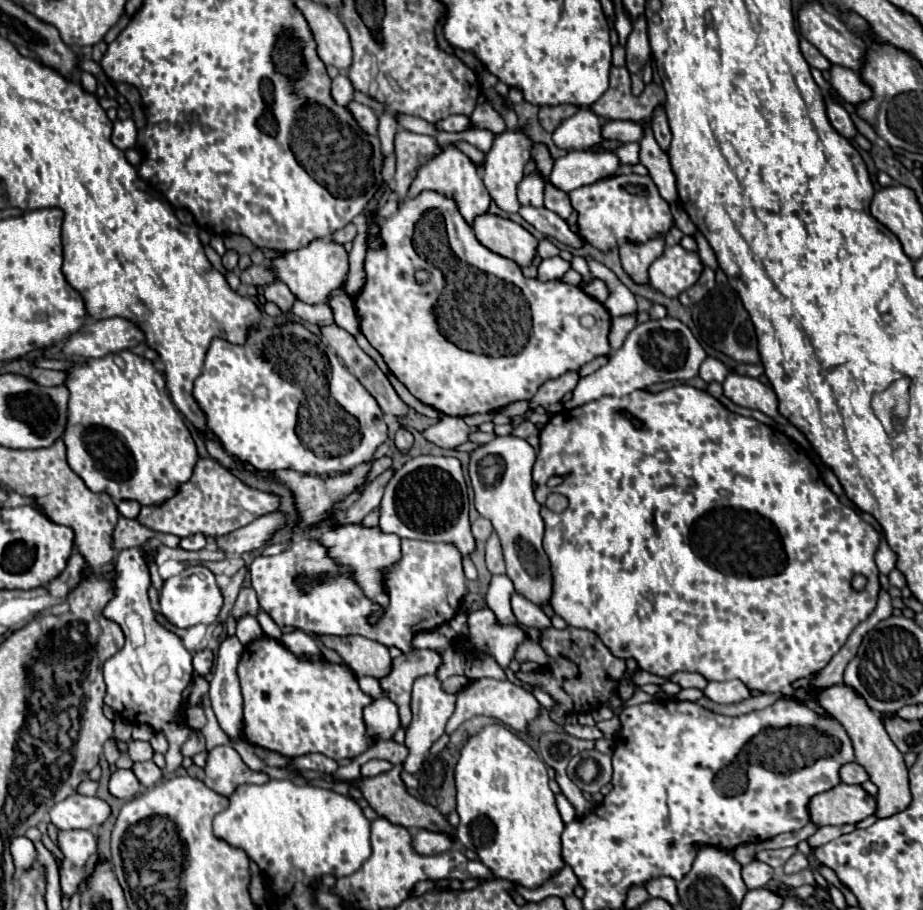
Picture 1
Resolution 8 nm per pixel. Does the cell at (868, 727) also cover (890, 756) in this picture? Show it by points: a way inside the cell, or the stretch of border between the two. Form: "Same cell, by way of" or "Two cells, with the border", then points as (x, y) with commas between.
Same cell, by way of (877, 743)

